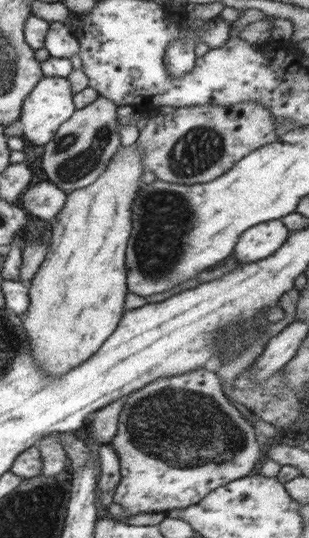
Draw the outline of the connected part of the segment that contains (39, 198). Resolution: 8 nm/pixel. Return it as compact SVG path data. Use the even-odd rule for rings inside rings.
M48 180L30 186L28 191L24 192L21 200L25 209L30 211L33 216L51 224L62 211L67 200L67 194Z

